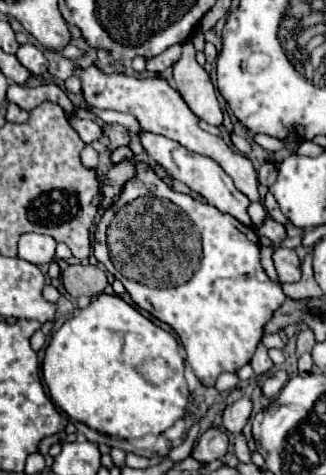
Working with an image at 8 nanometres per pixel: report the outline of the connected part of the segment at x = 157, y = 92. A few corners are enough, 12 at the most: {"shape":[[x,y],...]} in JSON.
{"shape":[[79,69],[97,109],[131,113],[145,131],[211,157],[261,201],[243,153],[203,131],[165,79]]}

